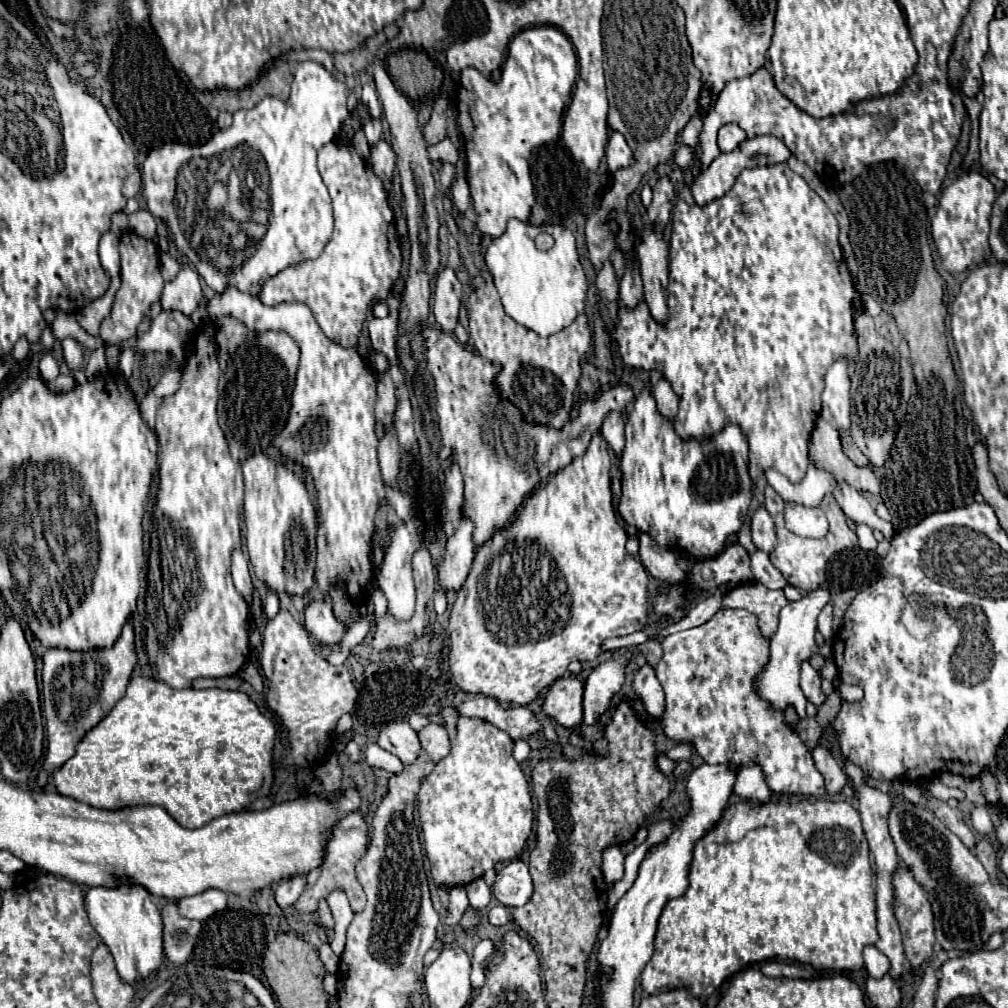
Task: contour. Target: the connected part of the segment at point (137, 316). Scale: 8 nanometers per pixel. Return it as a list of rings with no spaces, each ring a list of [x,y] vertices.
[[[125,232],[121,236],[119,252],[121,252],[121,288],[115,294],[109,318],[101,322],[99,332],[101,336],[133,336],[148,309],[160,300],[165,284],[159,272],[159,250],[153,240],[145,240],[135,232]]]

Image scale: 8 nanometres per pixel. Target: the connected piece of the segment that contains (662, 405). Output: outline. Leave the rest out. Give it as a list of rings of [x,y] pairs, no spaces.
[[[653,386],[653,394],[655,394],[655,400],[657,400],[657,408],[659,412],[673,420],[677,416],[677,406],[679,406],[679,398],[677,394],[671,390],[671,386]]]

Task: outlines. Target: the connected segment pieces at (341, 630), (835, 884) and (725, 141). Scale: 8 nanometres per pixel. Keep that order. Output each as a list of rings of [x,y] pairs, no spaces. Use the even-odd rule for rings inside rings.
[[[311,602],[305,610],[305,628],[321,644],[339,644],[345,636],[345,626],[337,620],[327,602]]]
[[[771,800],[771,802],[735,802],[729,808],[725,808],[725,816],[721,822],[695,846],[693,852],[693,862],[691,862],[691,872],[689,872],[689,892],[683,896],[667,902],[667,908],[663,910],[657,926],[657,936],[655,936],[655,952],[647,966],[643,968],[639,982],[641,988],[647,994],[659,994],[659,992],[669,992],[677,988],[689,990],[693,996],[705,1000],[709,994],[713,994],[721,982],[725,982],[729,976],[735,972],[743,970],[749,964],[757,964],[763,960],[793,960],[801,964],[811,964],[815,970],[839,970],[839,972],[853,972],[863,968],[863,948],[869,944],[875,944],[879,938],[877,934],[877,918],[875,918],[875,892],[873,892],[873,870],[871,870],[871,858],[869,858],[869,846],[867,838],[861,832],[861,818],[859,812],[845,800]]]
[[[723,124],[719,128],[719,148],[721,152],[731,152],[735,150],[743,140],[747,140],[747,134],[737,126],[737,124]]]

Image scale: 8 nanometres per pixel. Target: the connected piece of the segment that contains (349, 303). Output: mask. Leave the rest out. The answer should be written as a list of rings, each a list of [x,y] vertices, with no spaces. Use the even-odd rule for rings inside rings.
[[[325,144],[319,152],[319,172],[329,188],[337,214],[333,236],[319,258],[289,266],[269,278],[259,292],[259,300],[267,306],[303,302],[331,342],[343,348],[355,348],[369,302],[373,298],[387,298],[393,282],[399,278],[401,250],[393,210],[381,180],[373,174],[369,164],[355,154],[351,144]]]

